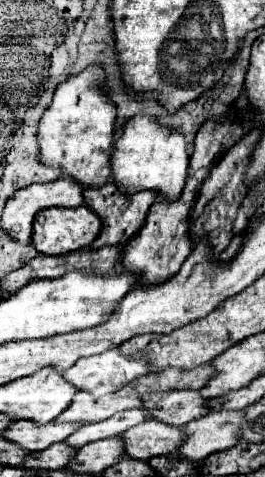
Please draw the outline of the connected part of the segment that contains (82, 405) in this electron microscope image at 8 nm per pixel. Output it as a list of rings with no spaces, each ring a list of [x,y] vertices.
[[[77,393],[69,409],[57,417],[59,423],[63,421],[79,421],[79,423],[95,423],[103,421],[119,411],[141,407],[143,401],[139,397],[121,397],[121,395],[105,395],[93,397],[91,393]]]

